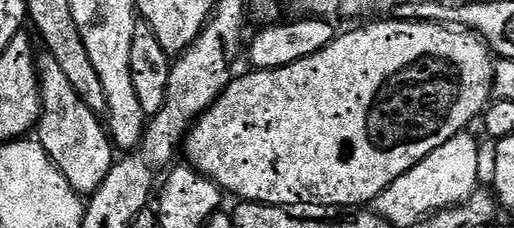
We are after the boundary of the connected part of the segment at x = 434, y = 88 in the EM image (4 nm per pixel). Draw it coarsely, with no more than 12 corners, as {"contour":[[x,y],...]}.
{"contour":[[424,20],[248,70],[187,163],[368,206],[479,117],[494,56]]}

